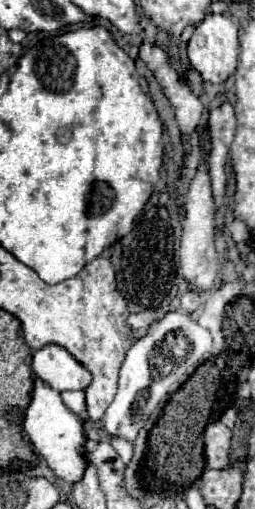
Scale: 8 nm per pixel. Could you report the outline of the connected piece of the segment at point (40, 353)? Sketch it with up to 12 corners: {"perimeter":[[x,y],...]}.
{"perimeter":[[61,346],[35,352],[35,374],[57,392],[87,390],[91,374]]}

